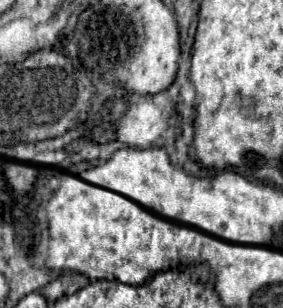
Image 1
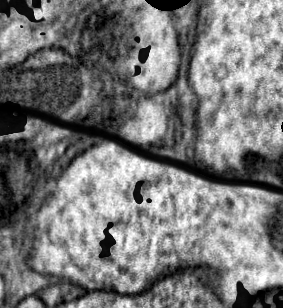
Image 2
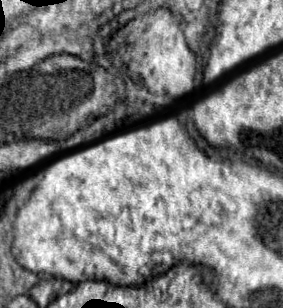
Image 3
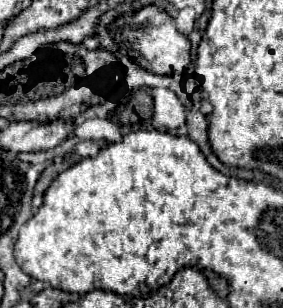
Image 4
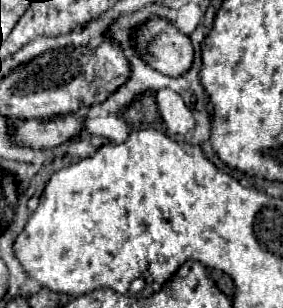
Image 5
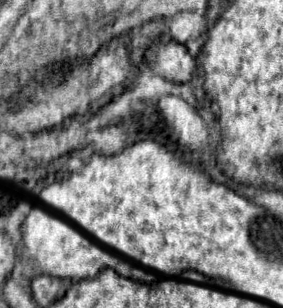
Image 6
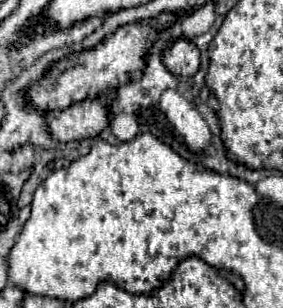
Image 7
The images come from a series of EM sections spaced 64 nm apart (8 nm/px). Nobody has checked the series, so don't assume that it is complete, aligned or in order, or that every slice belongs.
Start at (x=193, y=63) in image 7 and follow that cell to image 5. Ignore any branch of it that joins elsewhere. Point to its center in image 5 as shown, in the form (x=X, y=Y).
(x=174, y=53)

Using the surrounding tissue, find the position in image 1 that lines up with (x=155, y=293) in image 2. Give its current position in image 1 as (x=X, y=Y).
(x=157, y=287)

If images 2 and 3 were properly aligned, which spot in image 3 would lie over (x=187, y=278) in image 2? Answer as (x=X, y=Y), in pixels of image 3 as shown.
(x=181, y=277)

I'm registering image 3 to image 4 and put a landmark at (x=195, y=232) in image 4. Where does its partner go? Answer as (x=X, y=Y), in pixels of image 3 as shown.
(x=190, y=224)

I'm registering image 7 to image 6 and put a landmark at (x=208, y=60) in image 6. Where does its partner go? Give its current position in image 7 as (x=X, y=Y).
(x=212, y=55)

